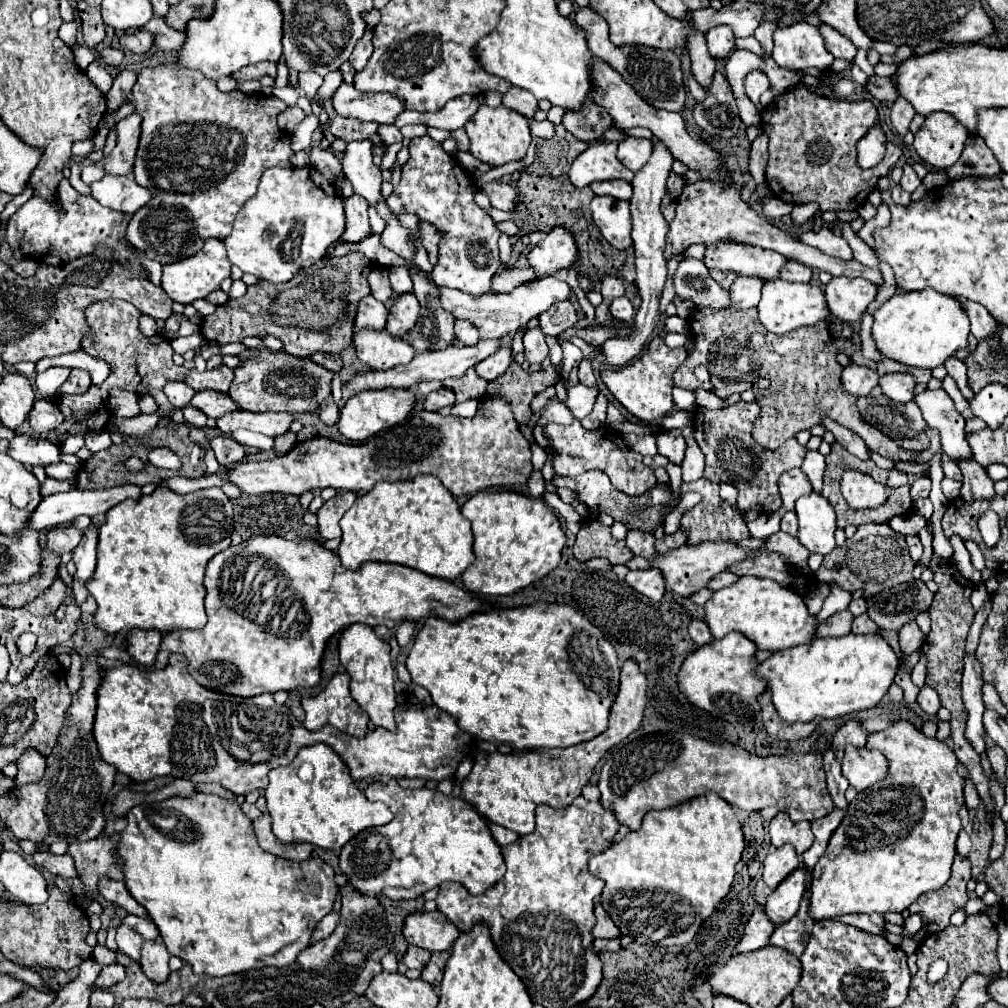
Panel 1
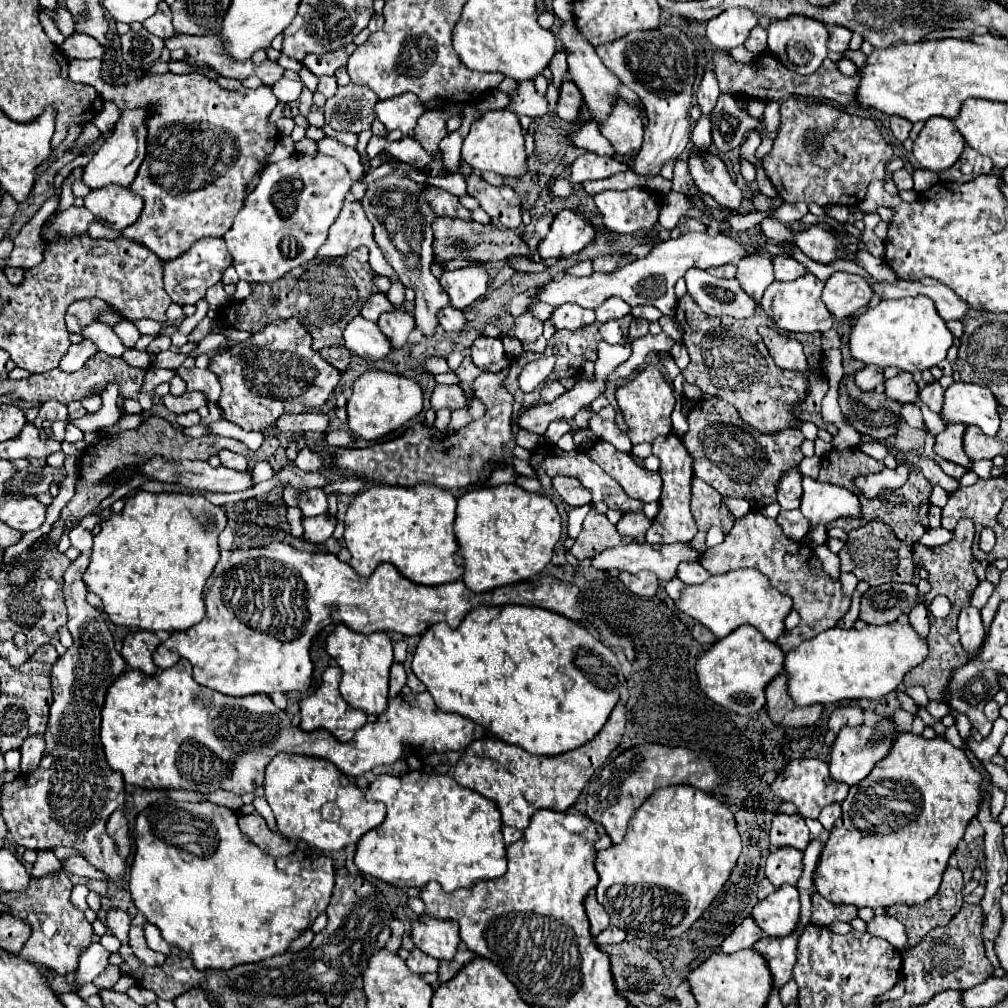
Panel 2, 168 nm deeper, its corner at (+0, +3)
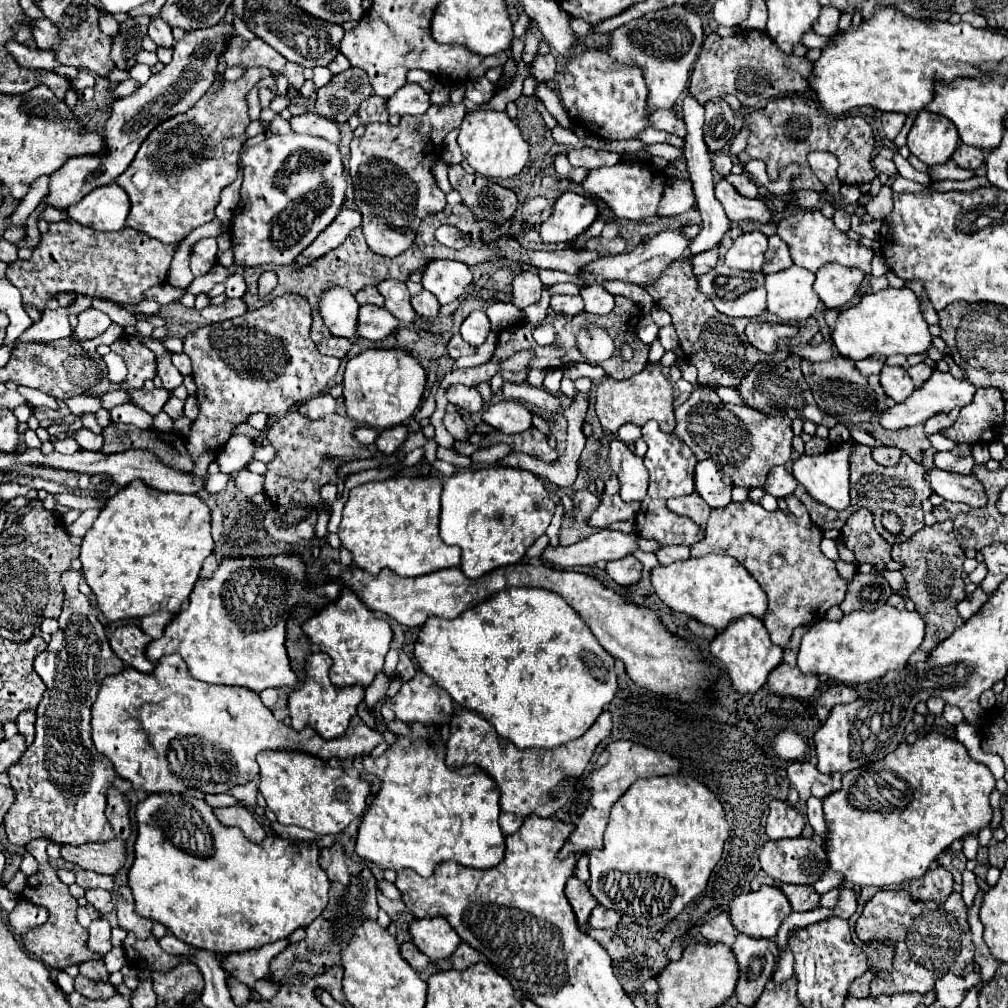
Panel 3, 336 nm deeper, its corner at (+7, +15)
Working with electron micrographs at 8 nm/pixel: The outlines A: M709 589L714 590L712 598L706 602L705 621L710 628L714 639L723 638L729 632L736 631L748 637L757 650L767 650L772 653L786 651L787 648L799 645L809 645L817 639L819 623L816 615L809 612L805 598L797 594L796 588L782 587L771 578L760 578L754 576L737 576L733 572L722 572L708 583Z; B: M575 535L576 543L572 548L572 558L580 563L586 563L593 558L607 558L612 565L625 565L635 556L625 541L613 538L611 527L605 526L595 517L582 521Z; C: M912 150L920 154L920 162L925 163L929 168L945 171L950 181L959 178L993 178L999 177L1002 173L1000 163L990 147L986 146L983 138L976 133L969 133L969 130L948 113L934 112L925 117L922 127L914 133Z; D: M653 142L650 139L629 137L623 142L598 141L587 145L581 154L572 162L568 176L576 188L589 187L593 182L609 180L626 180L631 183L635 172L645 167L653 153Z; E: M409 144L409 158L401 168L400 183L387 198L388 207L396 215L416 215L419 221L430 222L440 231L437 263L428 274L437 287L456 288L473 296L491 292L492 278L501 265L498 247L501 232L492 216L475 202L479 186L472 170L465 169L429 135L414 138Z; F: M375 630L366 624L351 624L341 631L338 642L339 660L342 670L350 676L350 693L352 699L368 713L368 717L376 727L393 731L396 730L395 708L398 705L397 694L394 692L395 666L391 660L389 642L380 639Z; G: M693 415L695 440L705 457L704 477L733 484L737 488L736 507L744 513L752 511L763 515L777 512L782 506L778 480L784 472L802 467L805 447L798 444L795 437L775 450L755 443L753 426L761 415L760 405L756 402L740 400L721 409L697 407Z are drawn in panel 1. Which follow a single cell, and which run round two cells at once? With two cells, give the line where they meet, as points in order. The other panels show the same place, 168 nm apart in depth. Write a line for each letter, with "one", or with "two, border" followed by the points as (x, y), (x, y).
A: two, border (740, 576), (735, 582), (714, 591)
B: one
C: two, border (969, 133), (957, 159), (944, 170)
D: two, border (619, 142), (616, 148), (616, 156), (634, 172)
E: one
F: one
G: one

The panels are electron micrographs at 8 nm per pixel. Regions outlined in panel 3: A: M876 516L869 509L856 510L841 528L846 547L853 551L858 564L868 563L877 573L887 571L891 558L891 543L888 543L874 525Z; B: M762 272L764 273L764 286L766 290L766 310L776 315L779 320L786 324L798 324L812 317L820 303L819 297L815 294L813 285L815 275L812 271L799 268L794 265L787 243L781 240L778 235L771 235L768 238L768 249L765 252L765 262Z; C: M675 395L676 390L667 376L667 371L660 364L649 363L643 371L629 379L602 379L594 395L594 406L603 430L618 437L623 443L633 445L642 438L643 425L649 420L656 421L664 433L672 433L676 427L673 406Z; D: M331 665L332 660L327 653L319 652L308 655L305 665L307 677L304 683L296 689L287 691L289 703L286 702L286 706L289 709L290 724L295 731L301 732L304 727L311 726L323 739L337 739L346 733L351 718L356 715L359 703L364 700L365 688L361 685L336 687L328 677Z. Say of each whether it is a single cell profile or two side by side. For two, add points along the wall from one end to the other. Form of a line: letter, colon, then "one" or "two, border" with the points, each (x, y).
A: one
B: two, border (793, 265), (778, 270), (764, 274)
C: two, border (642, 427), (634, 423), (626, 423), (617, 431), (616, 435)
D: one

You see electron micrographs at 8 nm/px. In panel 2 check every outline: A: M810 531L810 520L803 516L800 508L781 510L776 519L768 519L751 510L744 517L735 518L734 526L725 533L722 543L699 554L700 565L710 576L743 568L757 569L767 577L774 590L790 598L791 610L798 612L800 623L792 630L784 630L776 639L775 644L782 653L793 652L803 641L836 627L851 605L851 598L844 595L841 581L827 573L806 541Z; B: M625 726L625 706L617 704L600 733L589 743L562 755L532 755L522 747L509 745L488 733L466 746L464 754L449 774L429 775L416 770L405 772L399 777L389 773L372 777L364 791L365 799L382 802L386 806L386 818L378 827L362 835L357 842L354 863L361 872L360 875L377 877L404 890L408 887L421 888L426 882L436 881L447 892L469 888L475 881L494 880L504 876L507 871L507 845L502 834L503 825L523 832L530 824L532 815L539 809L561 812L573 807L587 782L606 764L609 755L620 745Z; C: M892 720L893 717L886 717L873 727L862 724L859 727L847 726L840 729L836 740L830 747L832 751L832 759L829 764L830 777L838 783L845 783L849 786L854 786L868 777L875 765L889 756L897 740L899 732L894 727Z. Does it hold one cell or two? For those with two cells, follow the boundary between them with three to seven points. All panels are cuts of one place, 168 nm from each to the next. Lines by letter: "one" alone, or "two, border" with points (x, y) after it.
A: two, border (775, 519), (781, 530), (788, 537), (795, 540), (805, 539)
B: two, border (451, 772), (451, 775), (460, 784), (472, 788), (489, 798), (497, 807), (503, 824)
C: one

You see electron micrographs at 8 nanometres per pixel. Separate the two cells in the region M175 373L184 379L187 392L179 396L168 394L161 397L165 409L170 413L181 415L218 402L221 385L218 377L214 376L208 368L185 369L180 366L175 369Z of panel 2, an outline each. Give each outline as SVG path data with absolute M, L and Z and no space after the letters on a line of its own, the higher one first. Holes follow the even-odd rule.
M177 367L175 373L184 379L187 384L187 392L203 393L206 397L207 404L214 404L218 402L220 397L221 385L219 385L218 377L214 376L208 368L190 368Z
M184 392L183 395L179 396L168 394L161 399L165 409L176 415L197 411L200 407L207 405L206 397L199 392Z

